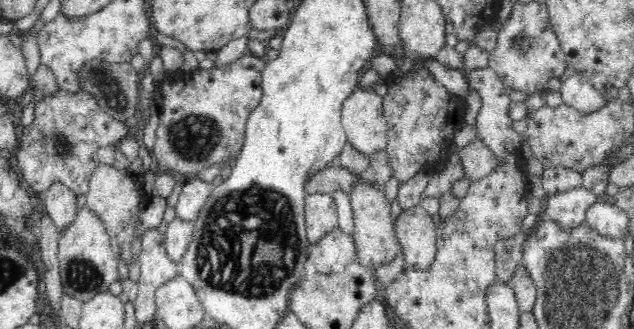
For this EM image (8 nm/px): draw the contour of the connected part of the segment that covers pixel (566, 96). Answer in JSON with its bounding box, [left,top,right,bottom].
[559,72,606,113]

